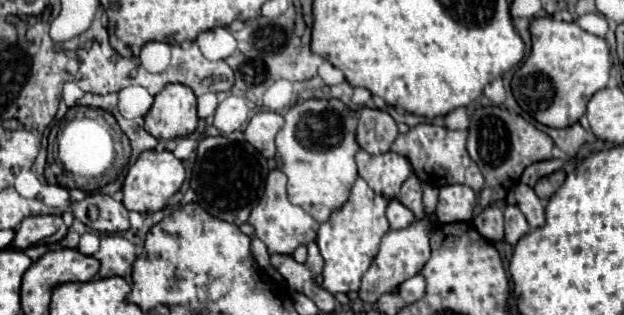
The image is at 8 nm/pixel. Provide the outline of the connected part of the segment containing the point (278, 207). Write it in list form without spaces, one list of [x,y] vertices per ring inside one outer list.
[[[275,169],[269,173],[267,177],[267,185],[265,185],[265,193],[259,201],[259,205],[251,211],[249,215],[249,223],[255,227],[257,237],[267,245],[269,253],[281,253],[281,255],[291,255],[299,245],[307,245],[309,241],[315,241],[317,235],[317,221],[305,213],[299,205],[291,205],[287,199],[287,177]]]

